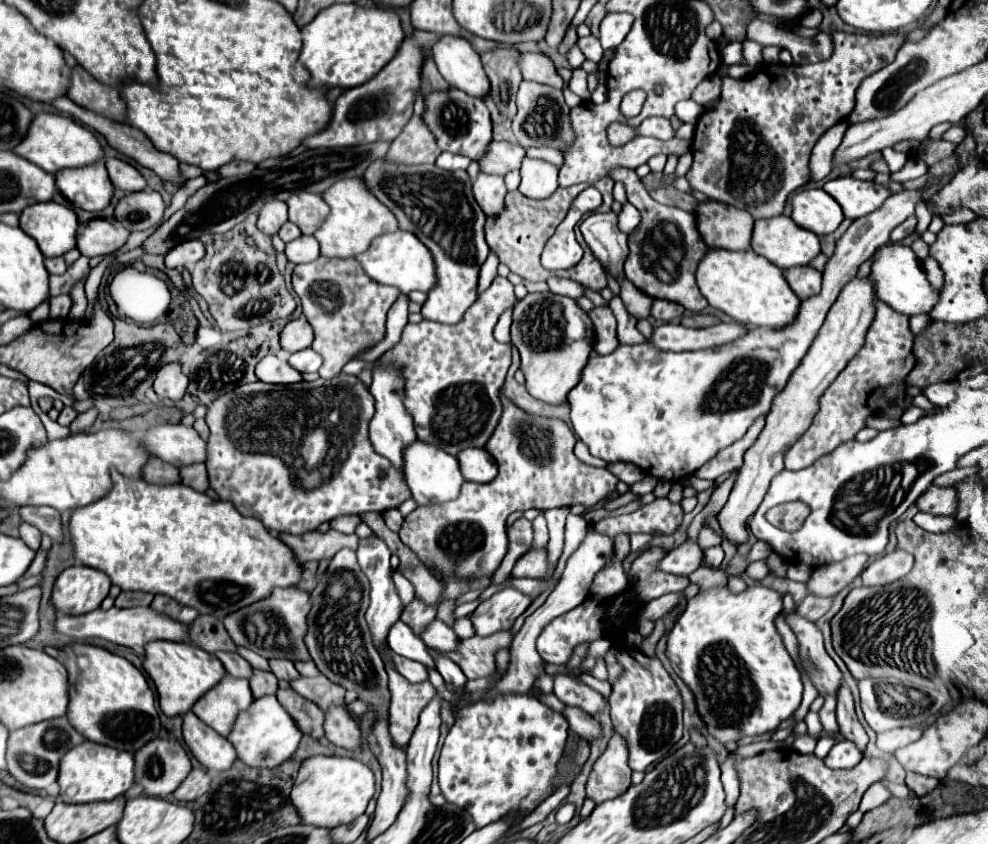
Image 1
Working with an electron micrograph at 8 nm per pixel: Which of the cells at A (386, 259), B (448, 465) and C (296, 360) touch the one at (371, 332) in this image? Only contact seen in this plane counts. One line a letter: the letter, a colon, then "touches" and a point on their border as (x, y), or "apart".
A: touches (376, 280)
B: apart
C: touches (320, 356)

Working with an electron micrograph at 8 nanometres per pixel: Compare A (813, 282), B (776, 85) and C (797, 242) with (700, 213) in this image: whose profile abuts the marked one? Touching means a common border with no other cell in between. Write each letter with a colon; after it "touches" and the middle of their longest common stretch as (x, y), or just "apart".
A: apart
B: touches (733, 207)
C: touches (752, 233)

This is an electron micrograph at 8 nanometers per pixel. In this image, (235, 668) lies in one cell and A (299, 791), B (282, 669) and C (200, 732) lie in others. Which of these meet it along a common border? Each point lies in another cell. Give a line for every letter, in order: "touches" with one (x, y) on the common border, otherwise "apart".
A: apart
B: apart
C: apart

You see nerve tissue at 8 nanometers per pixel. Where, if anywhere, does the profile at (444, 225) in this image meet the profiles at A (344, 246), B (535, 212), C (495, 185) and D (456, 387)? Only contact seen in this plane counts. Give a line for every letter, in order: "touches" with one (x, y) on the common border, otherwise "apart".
A: touches (381, 202)
B: touches (485, 235)
C: touches (480, 206)
D: touches (458, 321)

